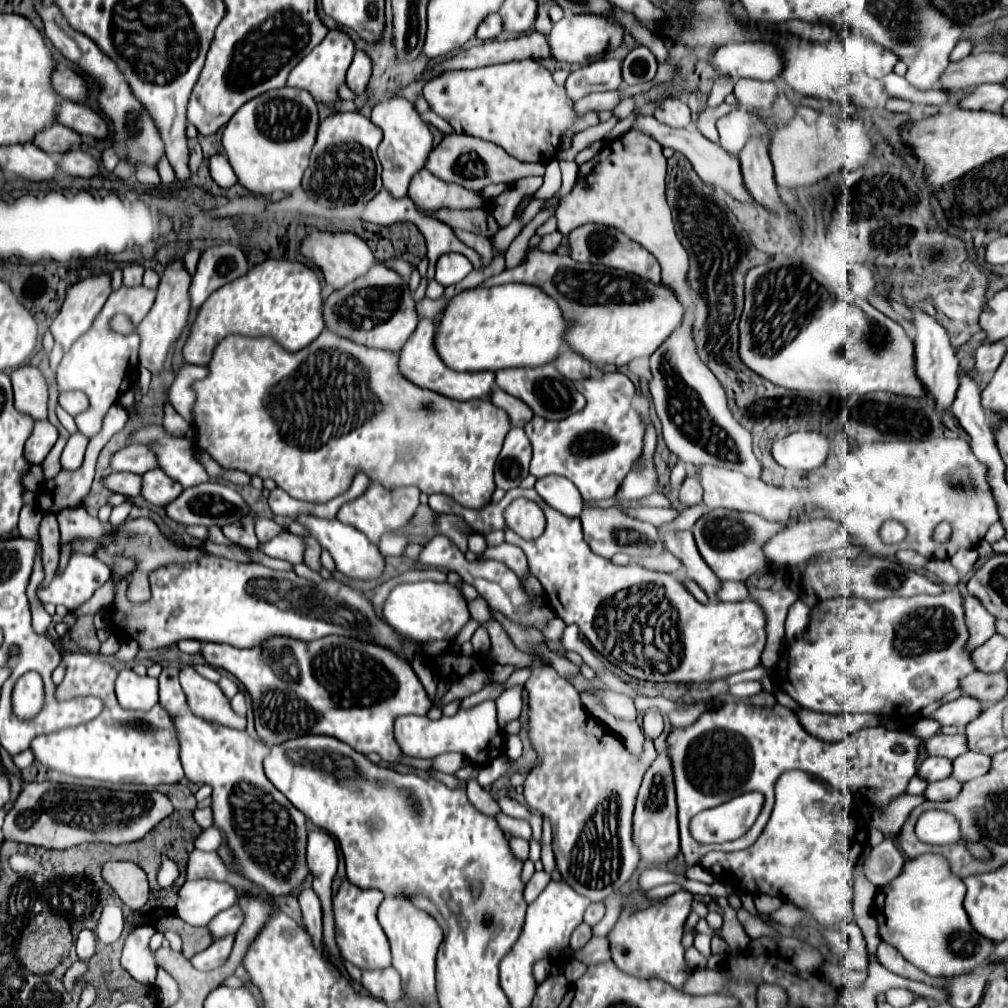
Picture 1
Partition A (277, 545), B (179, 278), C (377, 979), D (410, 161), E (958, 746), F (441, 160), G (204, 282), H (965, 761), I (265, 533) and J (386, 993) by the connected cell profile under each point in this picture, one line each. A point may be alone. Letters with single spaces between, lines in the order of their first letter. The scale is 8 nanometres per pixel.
A
B
C J
D
E
F
G
H
I

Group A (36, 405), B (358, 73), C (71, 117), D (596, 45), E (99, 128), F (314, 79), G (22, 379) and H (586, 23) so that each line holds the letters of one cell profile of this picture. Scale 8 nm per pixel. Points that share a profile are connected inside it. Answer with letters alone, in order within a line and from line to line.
A G
B
C E
D H
F

